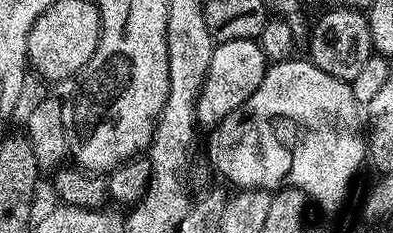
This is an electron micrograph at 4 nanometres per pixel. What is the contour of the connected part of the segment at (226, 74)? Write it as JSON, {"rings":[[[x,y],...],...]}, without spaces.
{"rings":[[[230,39],[219,42],[213,48],[210,71],[200,92],[200,102],[196,105],[199,124],[214,127],[222,119],[226,119],[226,115],[230,115],[230,111],[242,107],[242,103],[246,103],[246,99],[250,99],[250,95],[254,95],[254,91],[258,91],[258,83],[262,83],[269,64],[259,40]]]}

